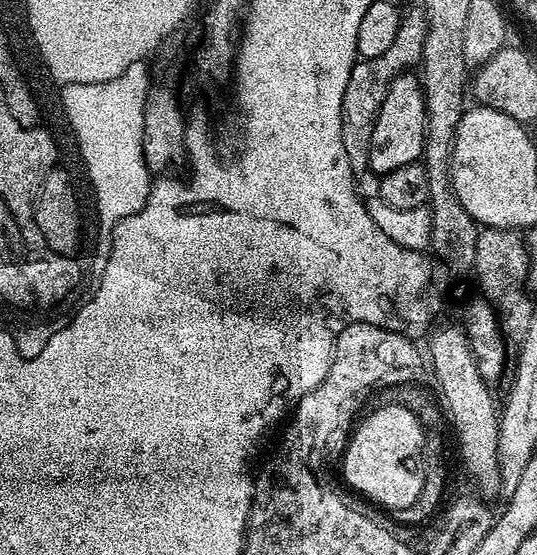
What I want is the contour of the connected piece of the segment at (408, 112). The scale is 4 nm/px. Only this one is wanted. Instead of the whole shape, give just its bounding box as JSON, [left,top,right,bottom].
[370,71,426,177]

